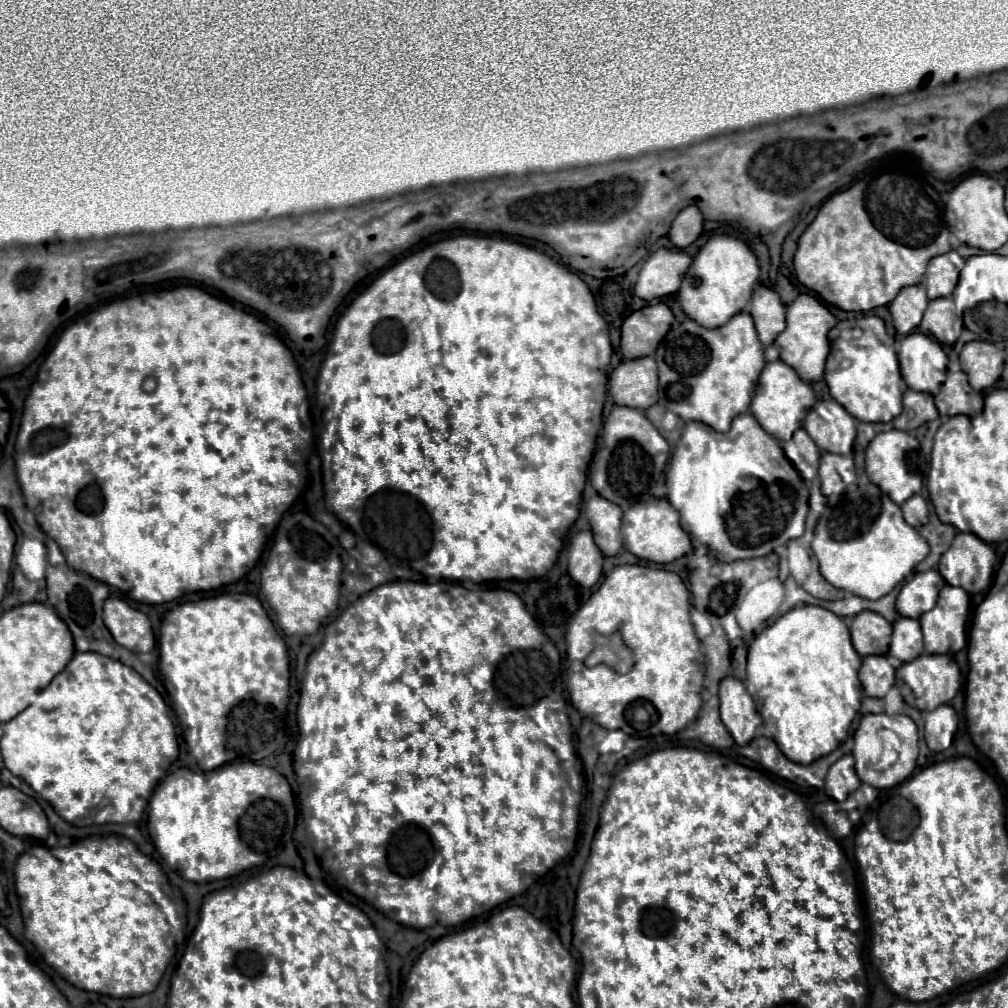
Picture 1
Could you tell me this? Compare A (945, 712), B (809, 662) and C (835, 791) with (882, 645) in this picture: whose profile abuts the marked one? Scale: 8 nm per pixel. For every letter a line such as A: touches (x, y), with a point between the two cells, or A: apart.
A: apart
B: touches (852, 642)
C: apart

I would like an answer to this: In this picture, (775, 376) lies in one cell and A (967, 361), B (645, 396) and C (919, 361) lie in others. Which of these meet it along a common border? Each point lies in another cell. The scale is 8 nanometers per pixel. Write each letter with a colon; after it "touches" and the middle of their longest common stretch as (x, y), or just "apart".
A: apart
B: apart
C: apart

